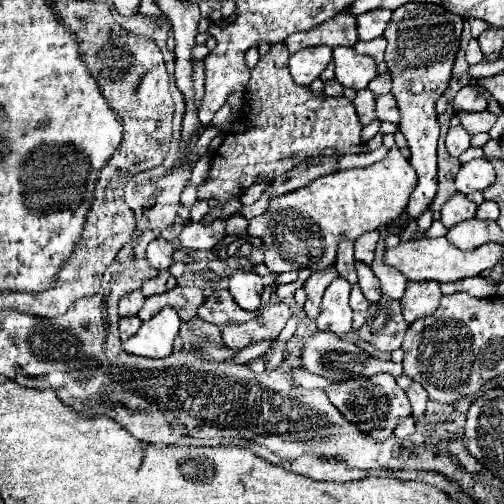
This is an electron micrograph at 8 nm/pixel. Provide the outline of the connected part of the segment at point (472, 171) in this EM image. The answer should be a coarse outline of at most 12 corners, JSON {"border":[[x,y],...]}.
{"border":[[486,158],[470,160],[456,174],[462,194],[484,190],[494,182]]}

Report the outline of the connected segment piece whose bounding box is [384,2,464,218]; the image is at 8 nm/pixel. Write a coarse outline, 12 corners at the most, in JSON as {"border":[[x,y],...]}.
{"border":[[438,4],[396,8],[384,38],[400,132],[418,184],[436,194],[436,100],[464,18]]}

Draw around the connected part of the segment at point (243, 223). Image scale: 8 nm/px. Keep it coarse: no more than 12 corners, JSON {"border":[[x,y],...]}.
{"border":[[240,212],[226,220],[226,236],[246,236],[248,218]]}

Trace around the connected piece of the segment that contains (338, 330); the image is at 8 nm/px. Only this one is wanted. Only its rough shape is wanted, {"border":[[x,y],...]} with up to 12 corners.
{"border":[[340,276],[324,292],[318,330],[344,338],[352,330],[350,282]]}

